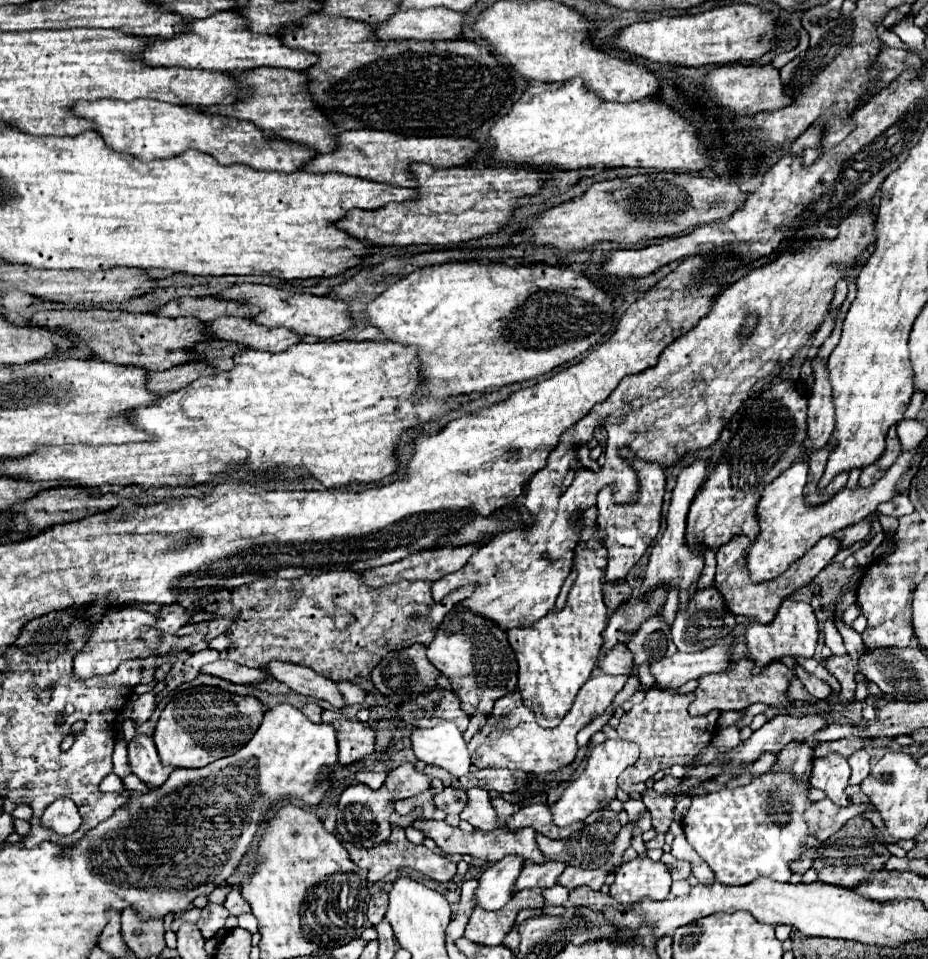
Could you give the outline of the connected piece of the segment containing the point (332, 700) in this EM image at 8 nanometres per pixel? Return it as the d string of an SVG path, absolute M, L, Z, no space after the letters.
M270 661L266 665L266 671L274 679L288 685L296 693L310 695L310 697L316 697L316 699L324 699L332 707L338 707L338 709L346 705L338 687L336 687L336 683L332 679L326 679L326 677L314 673L308 667L294 665L294 663L282 663L282 661Z

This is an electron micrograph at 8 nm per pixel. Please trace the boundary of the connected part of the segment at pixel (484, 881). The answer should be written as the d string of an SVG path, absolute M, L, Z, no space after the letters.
M506 855L492 863L482 875L476 889L476 903L484 909L502 909L512 899L514 883L524 867L524 857Z

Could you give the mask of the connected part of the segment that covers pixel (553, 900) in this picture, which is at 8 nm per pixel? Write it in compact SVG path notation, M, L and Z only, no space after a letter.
M554 885L544 891L544 905L564 905L568 901L568 889L562 885Z

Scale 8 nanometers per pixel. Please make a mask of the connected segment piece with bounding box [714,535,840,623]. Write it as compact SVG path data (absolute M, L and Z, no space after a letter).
M738 535L734 537L734 541L728 541L726 545L718 547L716 549L716 559L718 559L718 569L716 569L716 579L714 583L718 585L718 589L722 589L724 597L726 597L726 603L730 605L730 611L734 615L746 615L746 617L756 617L760 623L770 623L778 609L780 609L780 603L790 597L798 587L810 583L830 561L832 557L838 553L840 549L840 541L832 535L828 537L822 537L802 559L794 561L788 571L784 571L780 577L776 579L770 579L770 581L762 581L762 583L754 583L748 575L748 569L746 569L746 555L752 547L752 541L750 537L744 537L744 535Z

